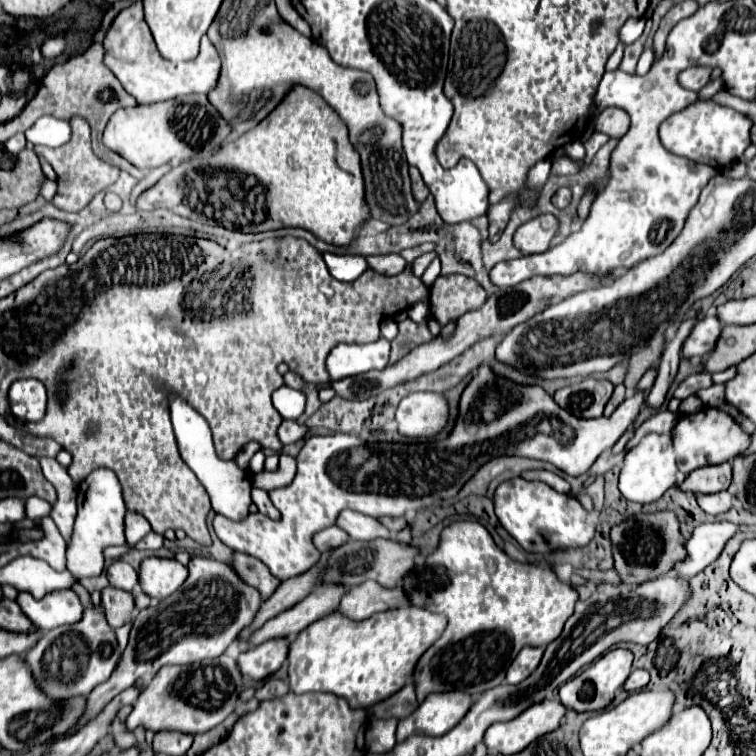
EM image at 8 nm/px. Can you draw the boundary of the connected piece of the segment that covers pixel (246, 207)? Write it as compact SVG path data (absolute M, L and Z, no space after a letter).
M294 85L286 93L286 99L278 103L278 107L274 107L274 111L262 119L258 127L252 127L246 135L220 147L218 157L214 159L216 163L226 163L226 169L238 169L240 179L234 189L224 189L216 195L216 201L210 201L220 203L220 207L212 211L214 215L206 219L206 223L214 223L216 219L220 221L218 225L226 229L232 229L230 225L234 223L238 225L234 231L242 233L280 229L282 223L282 227L302 227L326 243L348 245L354 237L354 227L360 227L368 219L360 155L348 141L348 127L316 91L302 85Z

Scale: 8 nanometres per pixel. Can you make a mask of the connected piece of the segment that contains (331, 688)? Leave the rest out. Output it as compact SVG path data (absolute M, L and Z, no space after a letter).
M414 605L382 611L378 615L370 615L370 619L364 619L364 621L352 621L352 619L346 619L344 615L326 615L314 621L310 627L306 627L302 633L298 633L298 637L290 643L290 653L288 653L290 689L294 693L328 691L348 699L352 709L366 709L394 695L412 679L418 659L442 635L442 631L446 629L446 623L448 619L444 615L430 613Z

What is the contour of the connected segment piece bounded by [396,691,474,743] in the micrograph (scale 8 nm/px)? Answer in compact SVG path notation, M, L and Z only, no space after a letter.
M464 691L428 695L410 717L398 721L396 743L406 741L410 735L444 735L466 715L472 701L472 695Z

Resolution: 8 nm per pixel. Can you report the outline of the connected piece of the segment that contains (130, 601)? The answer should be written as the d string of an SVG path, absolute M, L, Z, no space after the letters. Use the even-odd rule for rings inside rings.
M106 587L102 589L102 607L106 613L106 619L112 629L122 627L132 621L132 611L134 611L134 595L122 589Z

